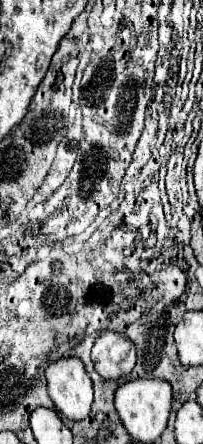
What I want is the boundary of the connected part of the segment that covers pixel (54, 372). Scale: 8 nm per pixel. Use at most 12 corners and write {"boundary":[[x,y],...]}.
{"boundary":[[79,358],[45,370],[47,394],[69,420],[85,420],[93,384]]}

